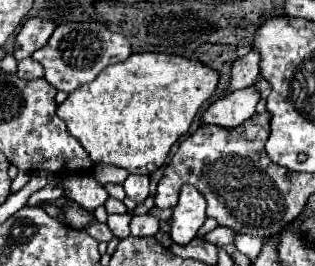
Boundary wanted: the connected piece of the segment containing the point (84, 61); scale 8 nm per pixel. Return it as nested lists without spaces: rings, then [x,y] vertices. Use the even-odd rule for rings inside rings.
[[[62,23],[56,27],[46,47],[38,49],[32,59],[40,61],[46,69],[46,81],[58,91],[72,93],[76,87],[90,83],[96,75],[112,63],[122,63],[130,57],[130,43],[124,35],[112,33],[98,23]]]

